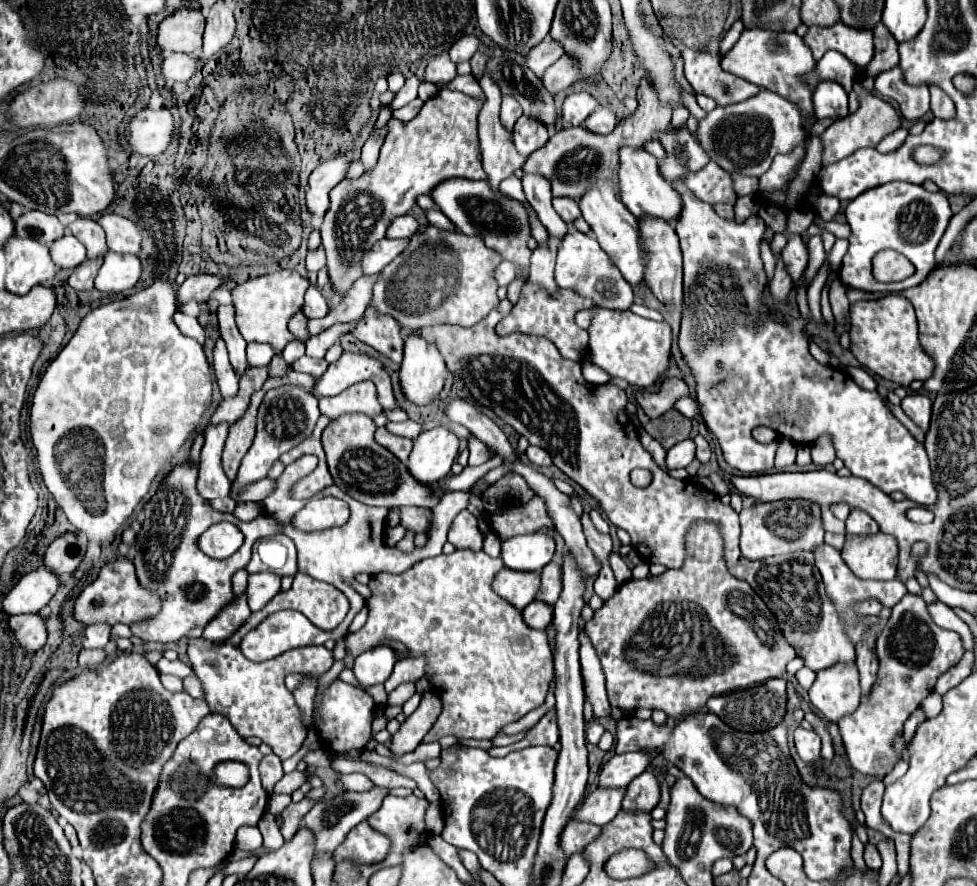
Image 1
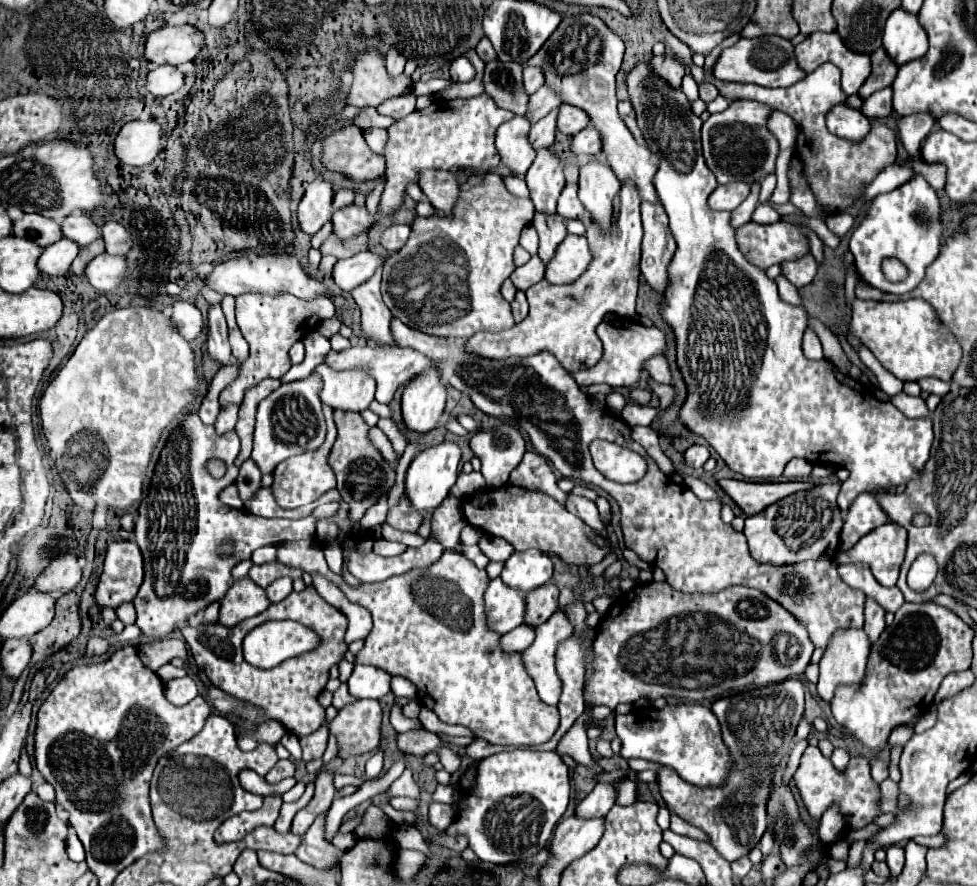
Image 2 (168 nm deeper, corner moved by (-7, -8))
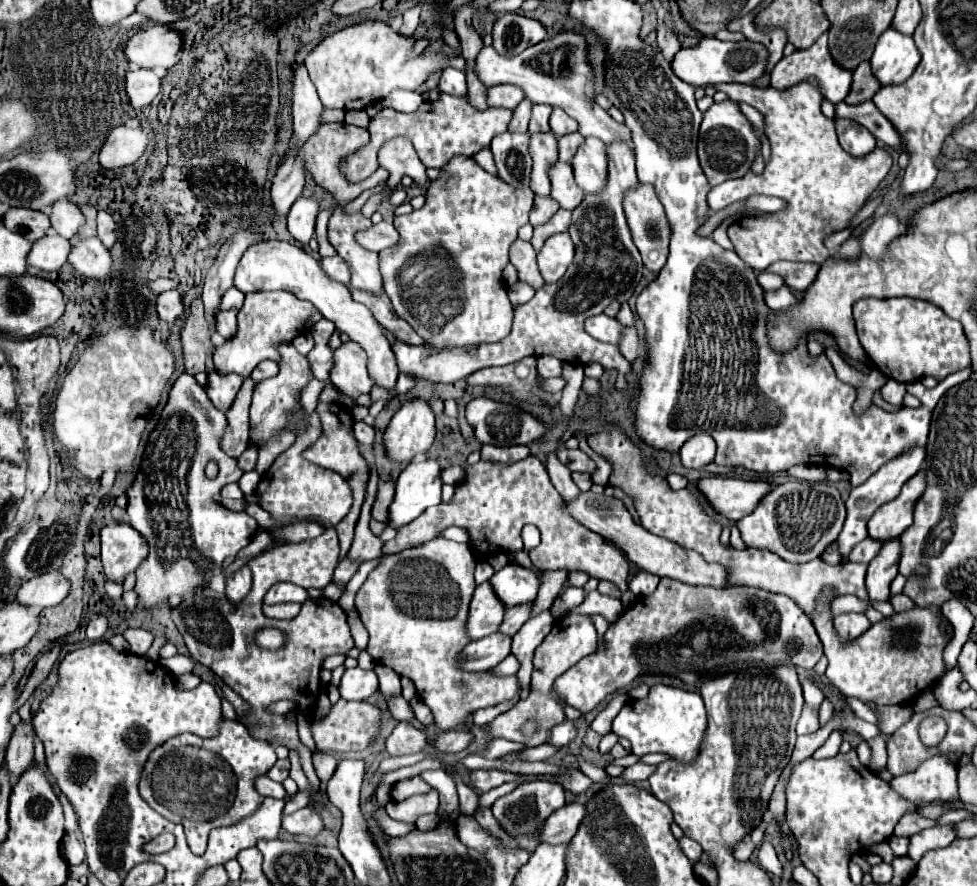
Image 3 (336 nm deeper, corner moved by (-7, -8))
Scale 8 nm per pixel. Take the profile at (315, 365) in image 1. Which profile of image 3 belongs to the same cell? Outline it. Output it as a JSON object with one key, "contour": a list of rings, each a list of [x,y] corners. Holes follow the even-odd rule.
{"contour":[[[343,342],[335,350],[329,378],[339,390],[343,390],[351,398],[357,398],[359,392],[367,394],[373,388],[367,372],[367,356],[363,356],[359,344]]]}

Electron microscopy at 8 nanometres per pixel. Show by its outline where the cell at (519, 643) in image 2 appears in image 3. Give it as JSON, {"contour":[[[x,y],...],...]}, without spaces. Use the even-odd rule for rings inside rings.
{"contour":[[[499,632],[491,634],[491,636],[485,636],[483,640],[475,640],[471,644],[467,644],[461,652],[459,652],[459,668],[465,670],[465,672],[485,672],[485,670],[491,670],[495,668],[505,656],[511,654],[511,638],[507,636],[499,636]]]}

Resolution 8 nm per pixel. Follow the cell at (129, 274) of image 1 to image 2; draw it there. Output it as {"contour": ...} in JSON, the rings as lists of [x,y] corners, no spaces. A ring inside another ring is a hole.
{"contour":[[[107,252],[93,258],[85,268],[87,280],[99,292],[111,292],[119,284],[123,284],[125,272],[127,272],[127,258],[125,256],[111,256]]]}

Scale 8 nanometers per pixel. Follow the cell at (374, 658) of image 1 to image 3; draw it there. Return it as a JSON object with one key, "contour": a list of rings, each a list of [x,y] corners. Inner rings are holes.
{"contour":[[[347,668],[339,682],[339,694],[343,700],[367,700],[373,692],[377,692],[377,688],[377,674],[361,668]]]}

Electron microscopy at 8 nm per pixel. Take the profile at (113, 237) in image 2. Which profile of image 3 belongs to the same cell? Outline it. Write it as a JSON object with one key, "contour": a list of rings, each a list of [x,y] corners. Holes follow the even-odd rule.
{"contour":[[[99,210],[97,212],[97,236],[105,248],[111,248],[115,244],[115,240],[117,240],[115,230],[117,230],[117,226],[115,226],[111,214],[107,214],[105,210]]]}

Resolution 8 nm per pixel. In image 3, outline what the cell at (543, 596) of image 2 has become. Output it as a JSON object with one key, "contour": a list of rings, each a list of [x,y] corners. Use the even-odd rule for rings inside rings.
{"contour":[[[521,604],[519,608],[507,608],[499,632],[505,636],[515,636],[517,630],[529,620],[529,612],[531,612],[531,604]]]}

